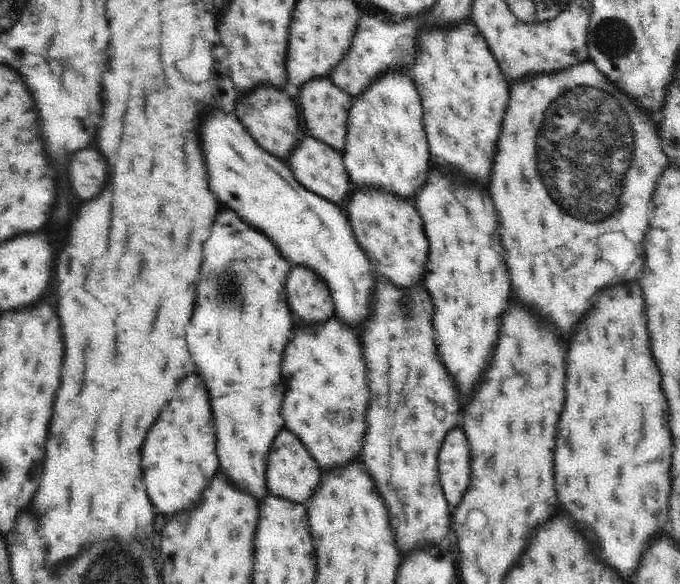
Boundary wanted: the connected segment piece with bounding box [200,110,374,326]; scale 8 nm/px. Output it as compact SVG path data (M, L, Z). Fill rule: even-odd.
M216 110L204 120L204 132L200 128L200 134L210 188L216 192L218 200L228 208L234 208L242 220L260 228L280 248L282 256L292 260L292 264L310 266L324 282L328 282L336 304L336 316L342 322L358 326L368 318L368 298L374 288L370 262L358 246L344 212L336 204L300 186L290 168L264 152L234 114Z

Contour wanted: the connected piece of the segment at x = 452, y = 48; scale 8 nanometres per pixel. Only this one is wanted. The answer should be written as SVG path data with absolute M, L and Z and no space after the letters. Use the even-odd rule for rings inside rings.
M466 20L464 24L456 24L456 28L424 28L424 32L420 32L418 54L412 72L414 72L414 80L418 80L416 88L422 96L424 130L428 134L432 160L438 166L448 166L452 170L458 170L462 176L468 176L478 182L486 182L496 154L496 138L502 132L502 120L504 120L510 88L488 44L480 36L476 24Z

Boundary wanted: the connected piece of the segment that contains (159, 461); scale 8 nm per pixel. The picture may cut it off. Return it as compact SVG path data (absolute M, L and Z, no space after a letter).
M198 374L180 380L172 400L150 428L142 448L142 470L148 496L162 514L176 514L200 504L202 490L218 472L218 456L212 408Z

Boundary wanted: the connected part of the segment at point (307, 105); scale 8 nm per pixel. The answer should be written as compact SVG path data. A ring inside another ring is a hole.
M320 78L302 85L298 102L304 116L304 132L343 152L347 141L347 122L350 107L353 105L353 96L338 88L330 78Z

